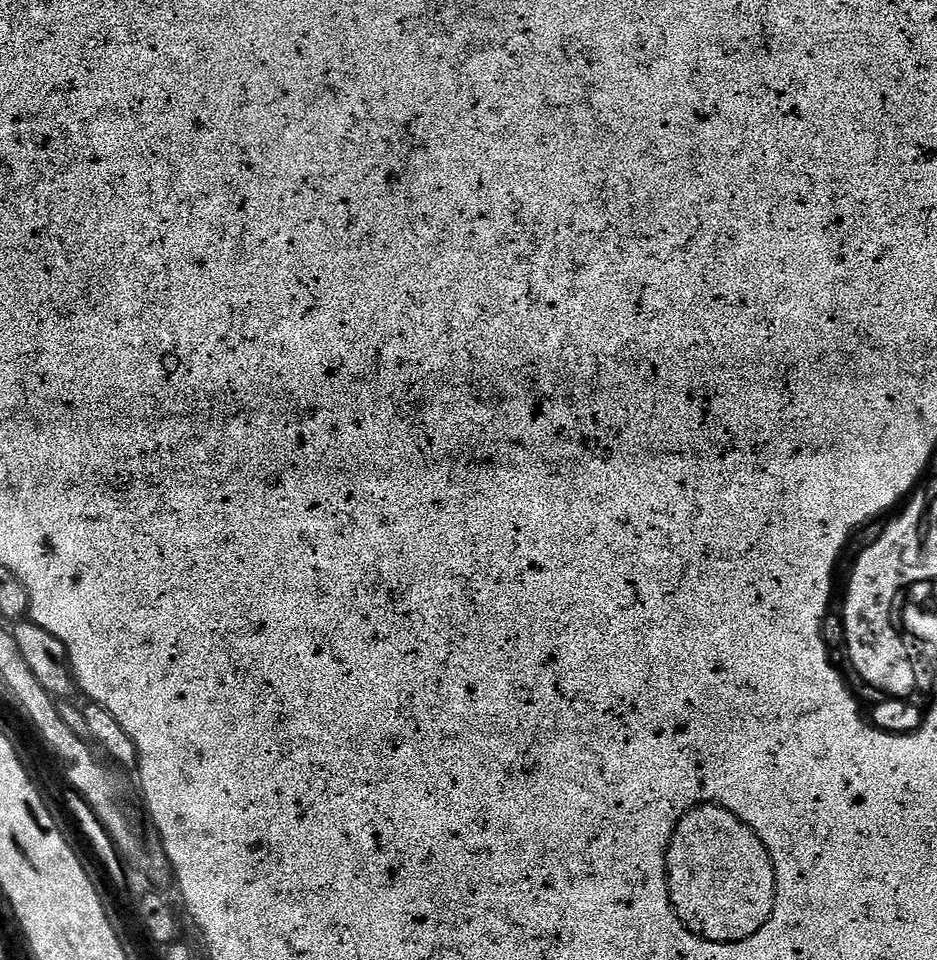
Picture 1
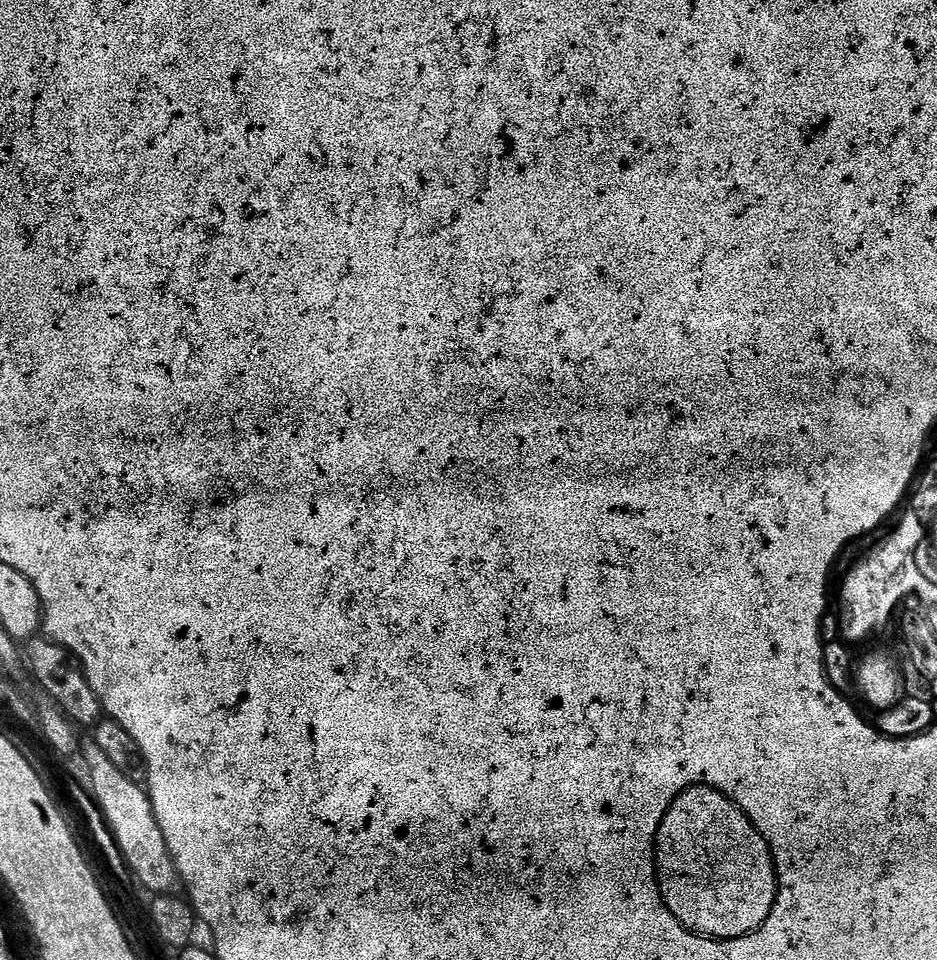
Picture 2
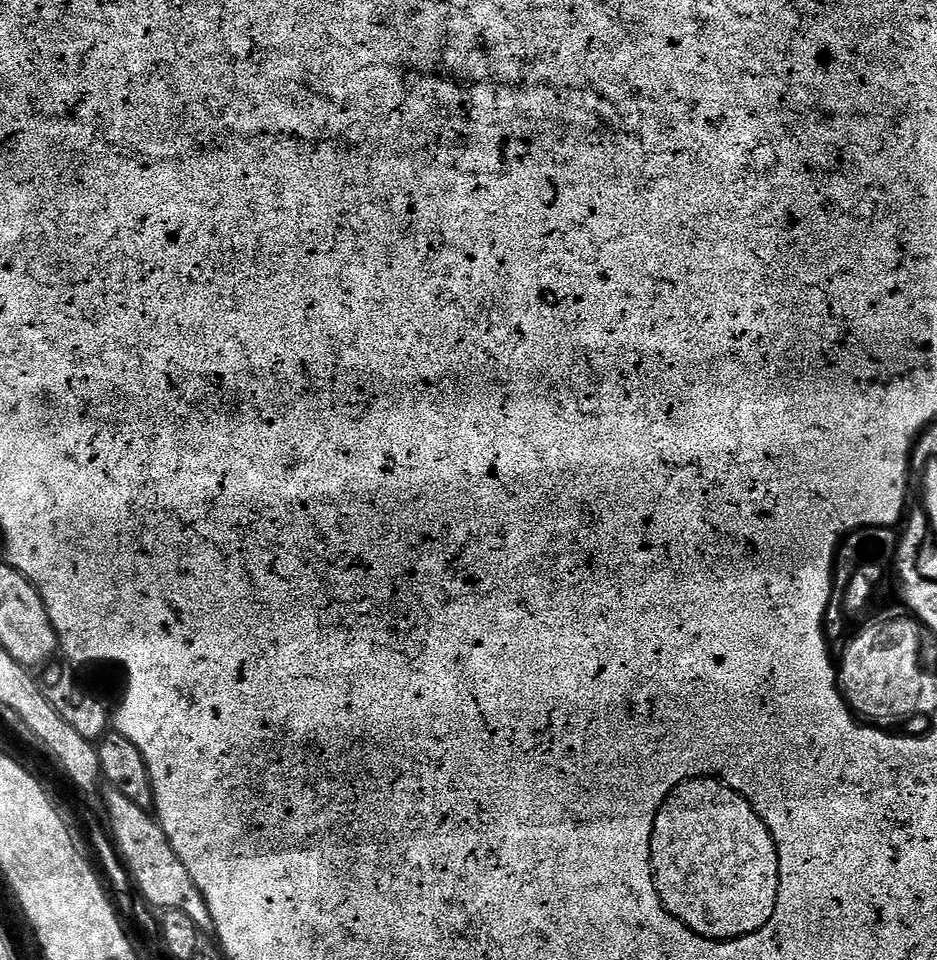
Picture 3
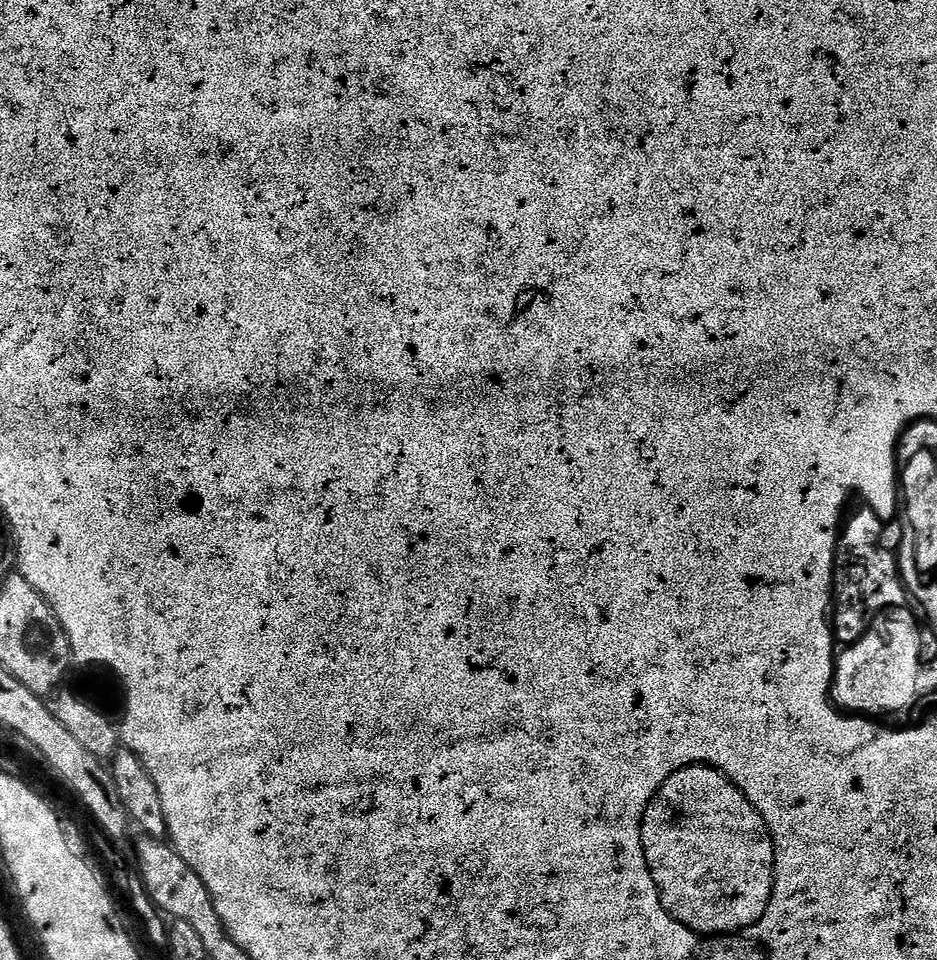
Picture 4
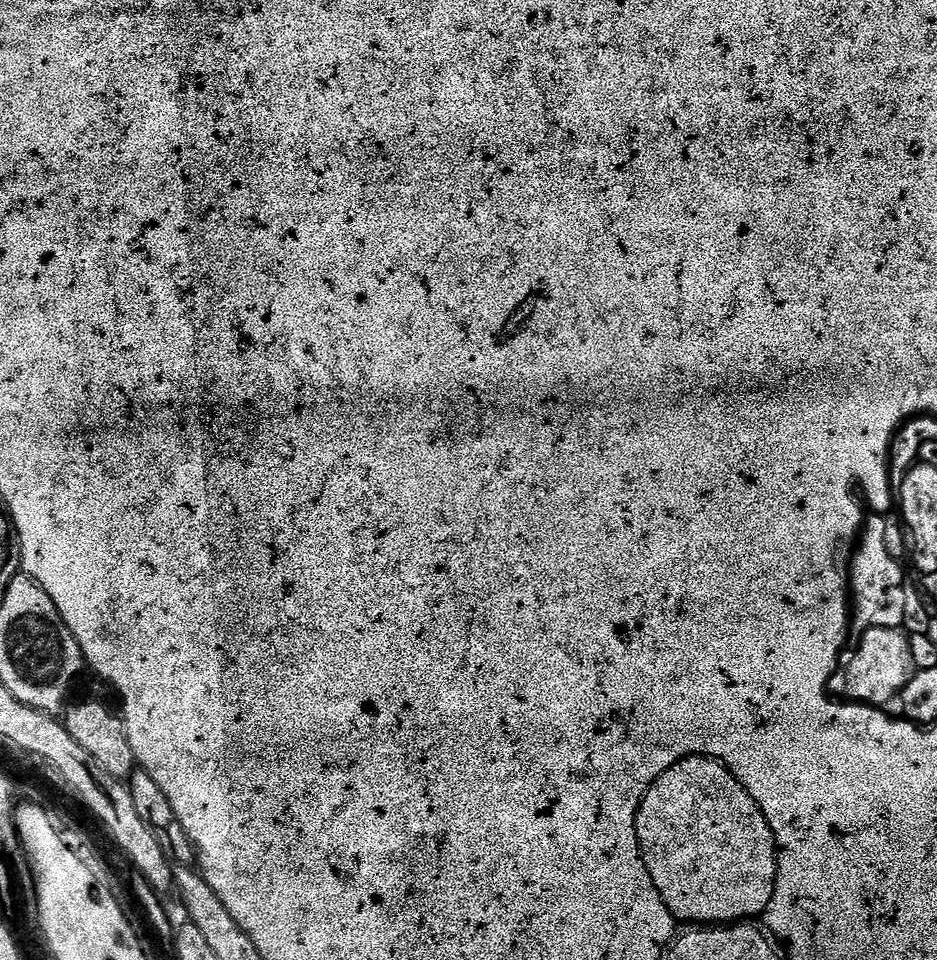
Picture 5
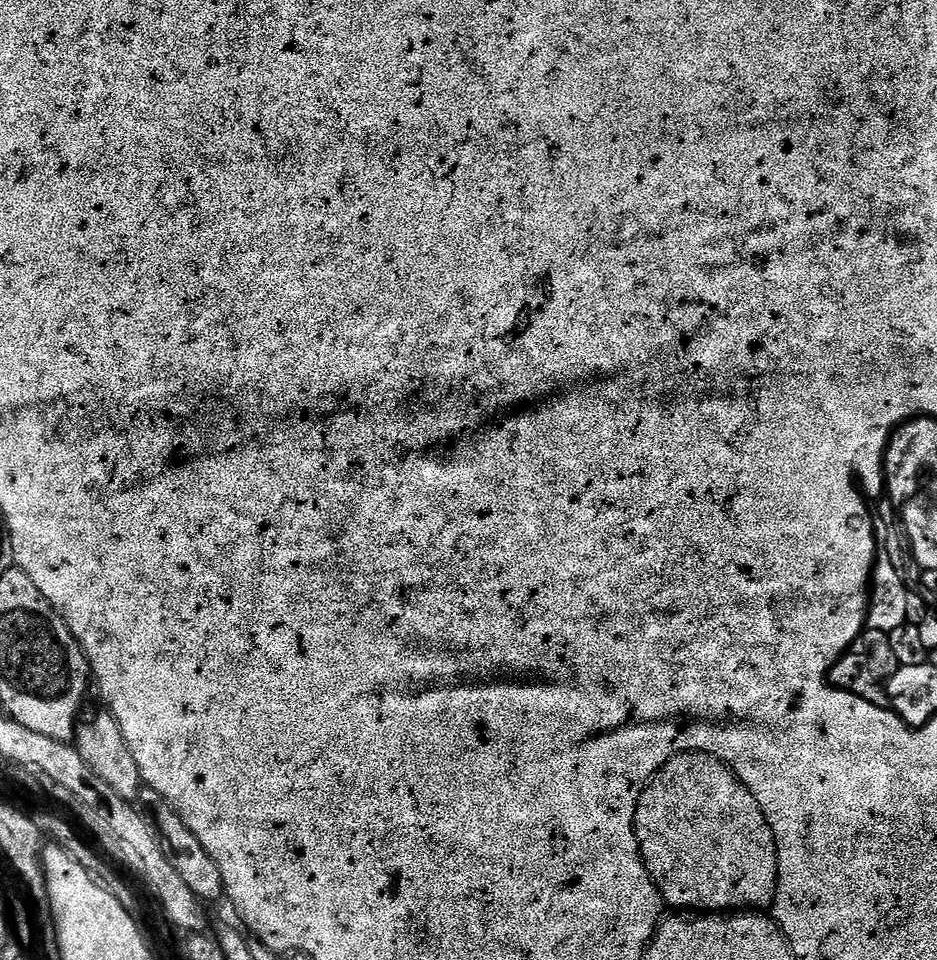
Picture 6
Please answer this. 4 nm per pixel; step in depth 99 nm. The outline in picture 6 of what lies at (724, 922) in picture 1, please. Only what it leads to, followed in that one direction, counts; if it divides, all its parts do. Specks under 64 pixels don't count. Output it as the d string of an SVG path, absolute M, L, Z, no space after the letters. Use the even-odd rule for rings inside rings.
M690 752L676 756L663 767L662 771L644 788L638 802L636 811L636 837L640 847L640 856L644 859L646 870L650 878L658 886L660 897L665 905L672 910L688 910L696 914L728 914L733 910L768 910L776 900L776 887L778 886L778 854L774 834L766 822L766 814L762 814L762 806L754 802L754 794L746 790L740 779L721 760L704 752Z

